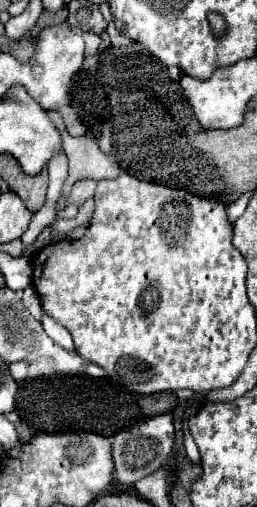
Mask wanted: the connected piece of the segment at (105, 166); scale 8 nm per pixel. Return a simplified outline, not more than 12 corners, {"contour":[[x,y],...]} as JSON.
{"contour":[[49,111],[61,127],[69,177],[61,195],[89,177],[113,179],[119,165],[101,153],[93,131],[75,139],[67,135],[63,119]]}

